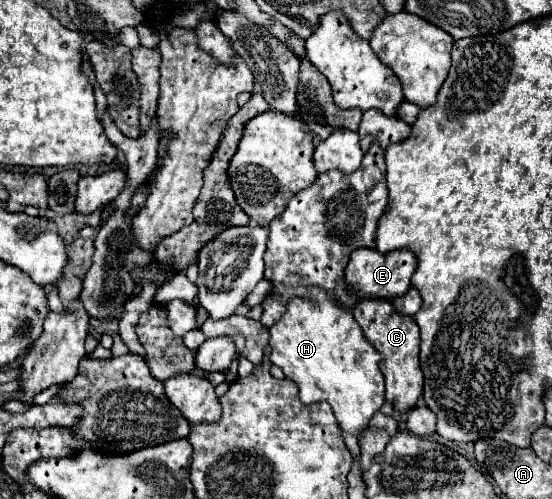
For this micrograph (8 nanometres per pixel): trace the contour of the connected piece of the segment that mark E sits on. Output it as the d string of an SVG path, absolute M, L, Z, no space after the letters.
M360 247L360 251L352 251L348 267L346 267L346 281L350 283L350 287L356 291L360 291L360 297L382 297L382 299L392 299L398 295L404 295L410 289L410 279L414 275L416 269L416 255L412 255L412 251L390 251L388 255L376 251L376 249L368 249L368 247Z

